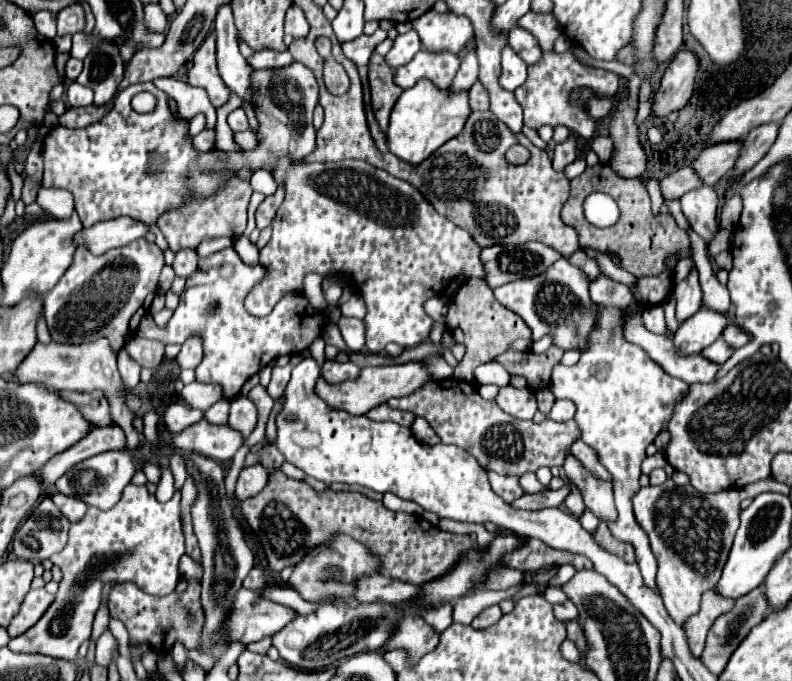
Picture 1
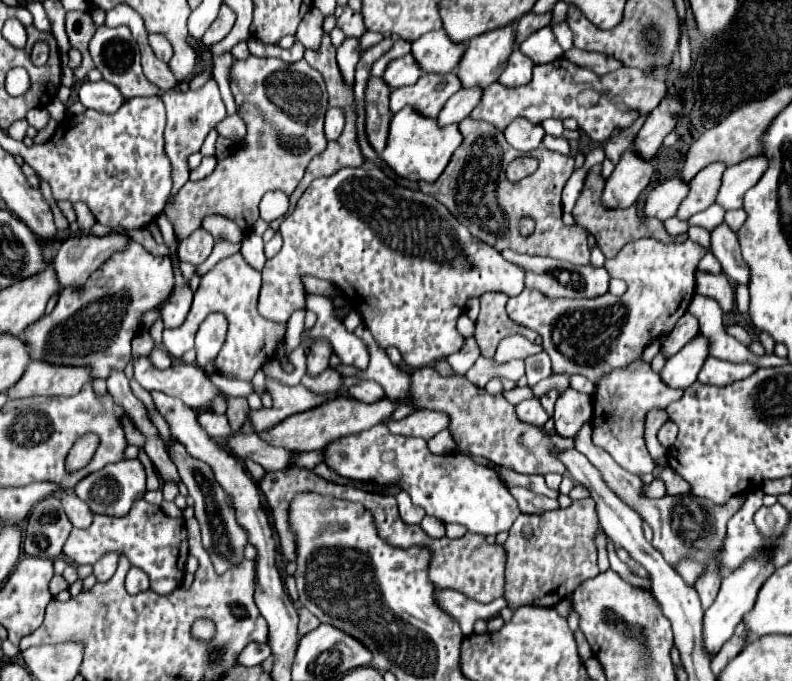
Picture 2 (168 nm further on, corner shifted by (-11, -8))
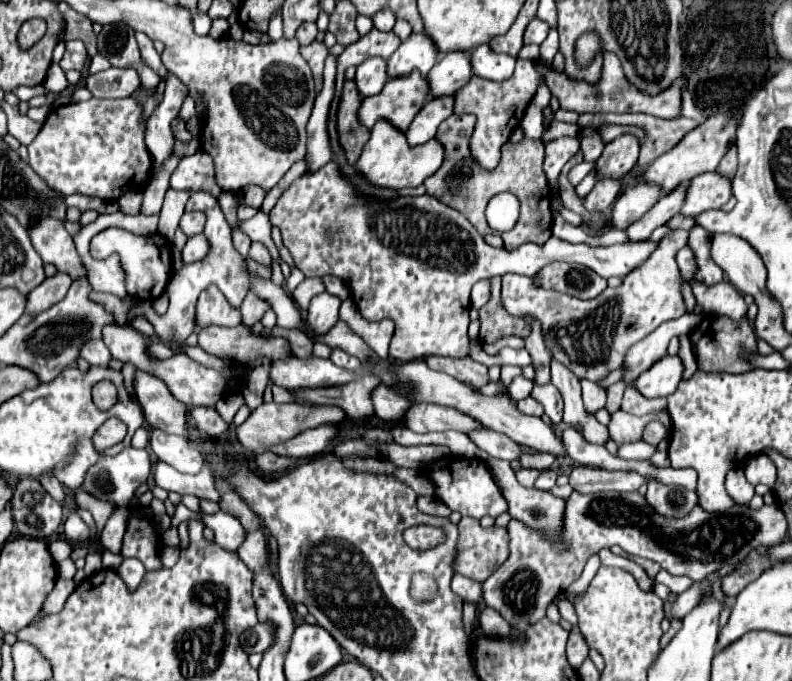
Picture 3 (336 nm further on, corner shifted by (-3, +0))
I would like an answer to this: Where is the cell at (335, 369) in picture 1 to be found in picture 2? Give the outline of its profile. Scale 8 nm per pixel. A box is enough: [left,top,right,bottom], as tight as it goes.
[348,381,384,403]

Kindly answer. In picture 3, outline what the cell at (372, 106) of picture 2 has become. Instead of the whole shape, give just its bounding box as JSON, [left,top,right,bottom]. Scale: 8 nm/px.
[338,81,370,165]

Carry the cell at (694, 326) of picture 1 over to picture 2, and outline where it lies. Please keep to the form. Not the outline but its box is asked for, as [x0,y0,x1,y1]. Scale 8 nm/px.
[660,335,708,389]

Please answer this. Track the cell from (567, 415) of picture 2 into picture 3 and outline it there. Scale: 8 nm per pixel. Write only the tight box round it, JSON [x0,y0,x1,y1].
[532,385,562,425]

